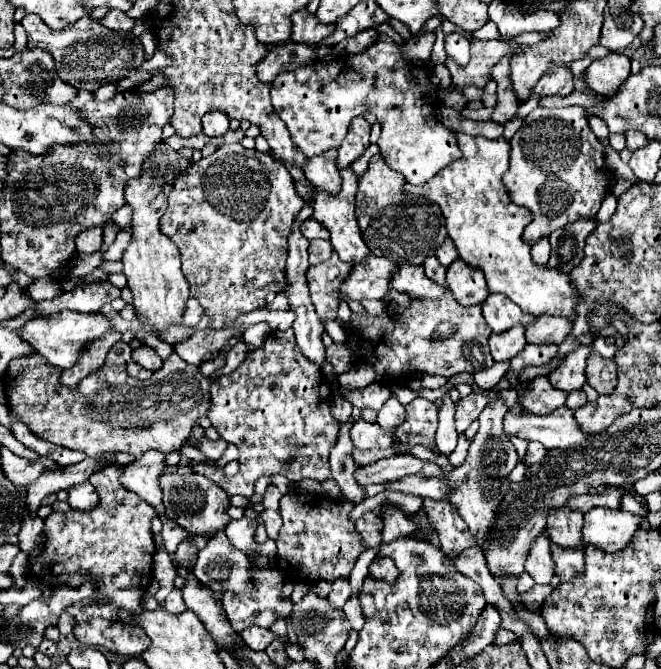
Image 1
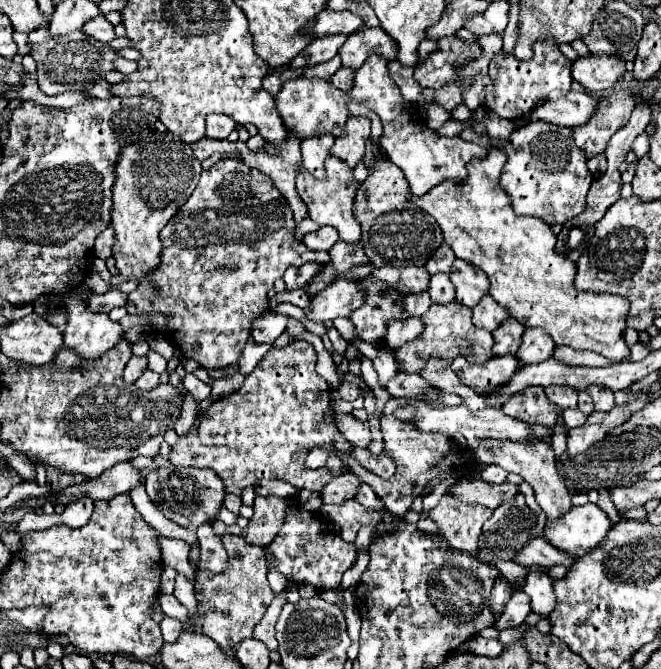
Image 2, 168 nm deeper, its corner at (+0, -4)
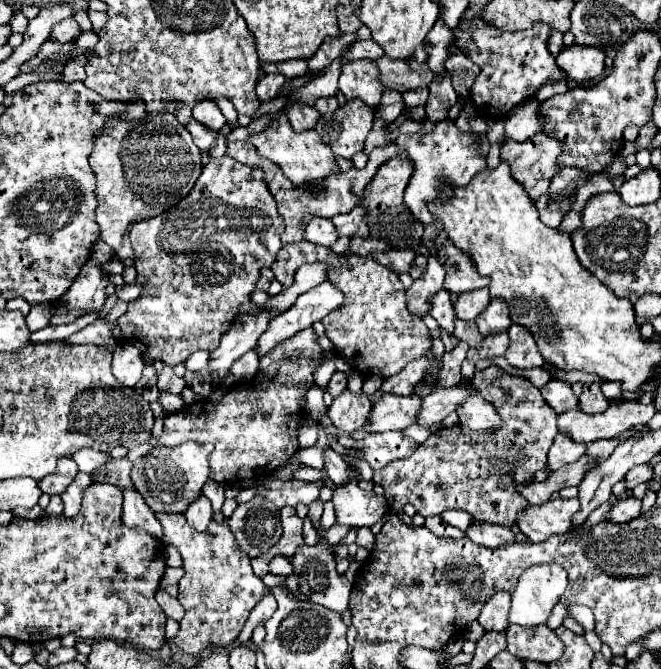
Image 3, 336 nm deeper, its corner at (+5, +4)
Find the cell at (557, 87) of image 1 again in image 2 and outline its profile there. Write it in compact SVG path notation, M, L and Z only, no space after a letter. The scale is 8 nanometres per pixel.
M542 40L534 44L534 56L530 60L518 60L514 54L496 54L490 60L490 78L494 82L492 96L486 98L486 106L496 112L500 118L520 118L526 116L536 102L542 102L552 90L562 90L564 94L570 92L572 86L572 74L570 74L572 62L558 50L556 40Z

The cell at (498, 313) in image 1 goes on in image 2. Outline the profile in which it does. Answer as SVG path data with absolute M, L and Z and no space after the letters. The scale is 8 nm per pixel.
M486 294L472 308L472 324L488 332L496 330L496 326L500 326L500 322L504 322L506 318L508 318L508 310L504 310L504 306L500 306L490 294Z

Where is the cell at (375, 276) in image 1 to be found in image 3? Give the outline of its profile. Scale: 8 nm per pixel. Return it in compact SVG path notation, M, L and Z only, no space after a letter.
M323 282L315 286L315 290L309 290L307 294L301 294L297 302L283 314L275 316L267 330L261 334L257 342L259 356L273 350L279 342L291 338L303 328L313 326L315 322L323 320L331 310L337 310L337 306L343 304L343 292L333 286L331 282Z

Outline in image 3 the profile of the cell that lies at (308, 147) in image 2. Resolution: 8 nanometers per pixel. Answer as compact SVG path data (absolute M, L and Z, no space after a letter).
M293 104L289 110L287 110L287 118L293 126L293 130L313 130L315 128L315 122L319 122L321 114L313 108L313 106L307 106L307 104Z

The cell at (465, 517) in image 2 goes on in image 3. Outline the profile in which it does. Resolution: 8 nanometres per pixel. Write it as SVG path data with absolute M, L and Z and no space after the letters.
M496 365L477 370L473 377L473 384L477 386L480 395L497 408L499 416L503 418L501 430L475 434L465 426L457 426L457 424L451 428L439 428L423 444L419 444L409 458L389 462L383 470L377 470L373 482L383 486L387 506L391 510L401 512L405 504L413 504L421 516L437 516L445 510L465 510L475 520L483 520L483 522L491 522L507 528L515 524L515 518L519 512L527 510L529 502L515 492L513 484L531 482L533 474L537 470L543 470L547 462L547 452L553 444L553 438L559 432L557 414L555 410L551 410L551 406L547 406L547 402L543 402L539 388L535 388L527 378L512 376Z

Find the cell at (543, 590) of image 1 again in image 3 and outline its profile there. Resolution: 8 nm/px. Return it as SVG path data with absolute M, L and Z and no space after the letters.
M499 590L499 594L495 594L495 598L491 598L491 602L485 602L481 616L479 616L479 624L485 630L497 630L497 632L507 630L509 608L511 608L511 592Z

